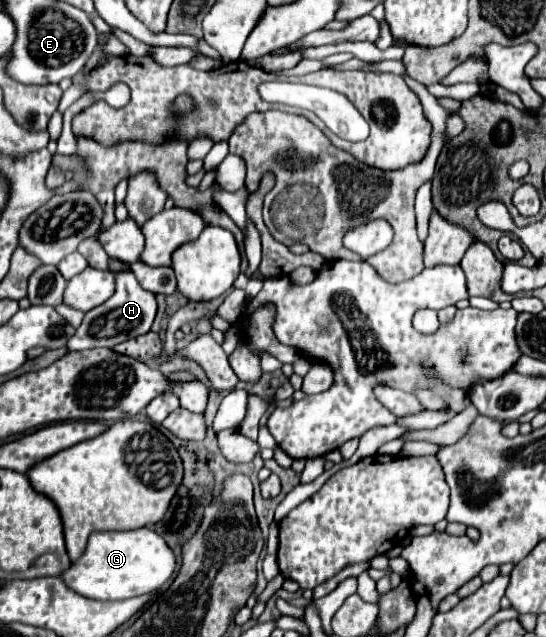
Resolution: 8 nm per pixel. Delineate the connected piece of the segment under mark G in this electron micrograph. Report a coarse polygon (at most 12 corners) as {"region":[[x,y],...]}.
{"region":[[152,528],[94,532],[62,578],[82,596],[162,588],[176,556]]}

